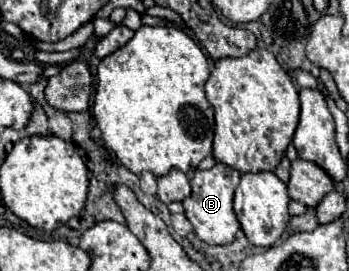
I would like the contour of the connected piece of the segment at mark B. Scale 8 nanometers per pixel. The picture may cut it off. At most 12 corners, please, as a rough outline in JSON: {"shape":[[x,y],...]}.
{"shape":[[195,170],[185,214],[199,240],[231,244],[241,228],[241,172]]}

